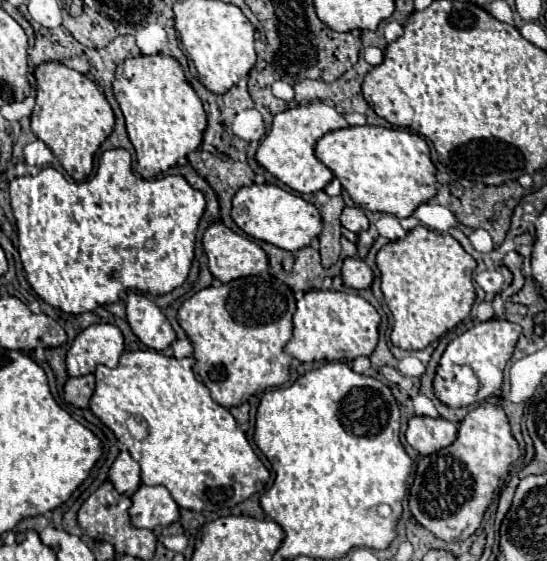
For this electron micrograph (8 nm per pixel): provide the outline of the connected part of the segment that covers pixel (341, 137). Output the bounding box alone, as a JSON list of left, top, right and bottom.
[316,125,438,219]

